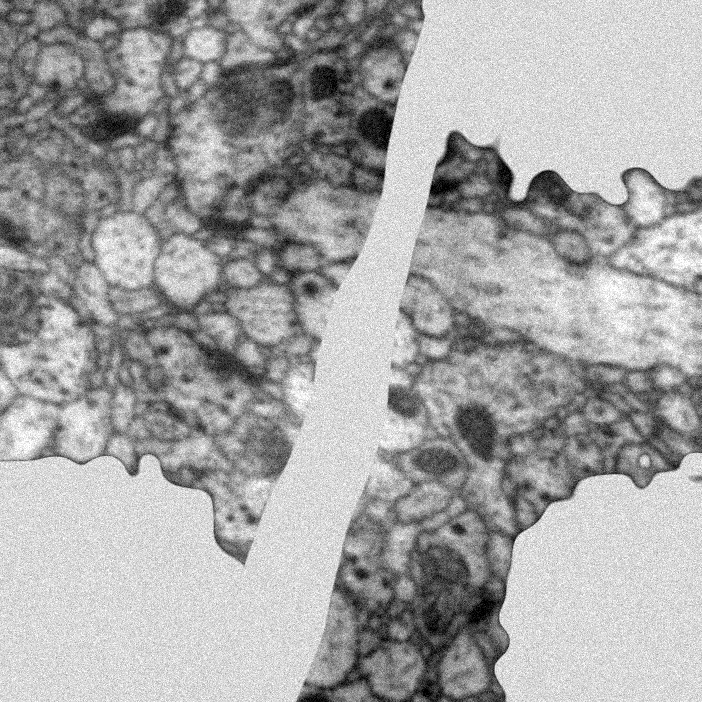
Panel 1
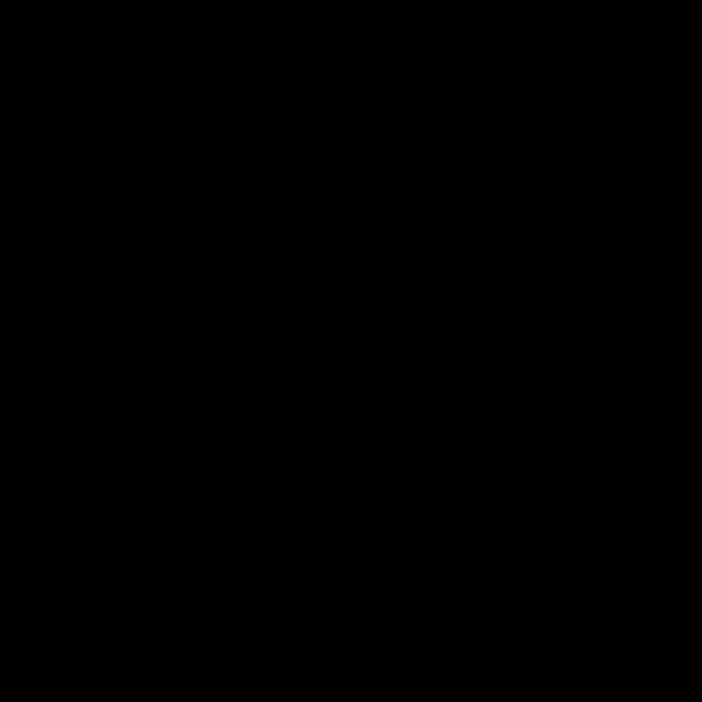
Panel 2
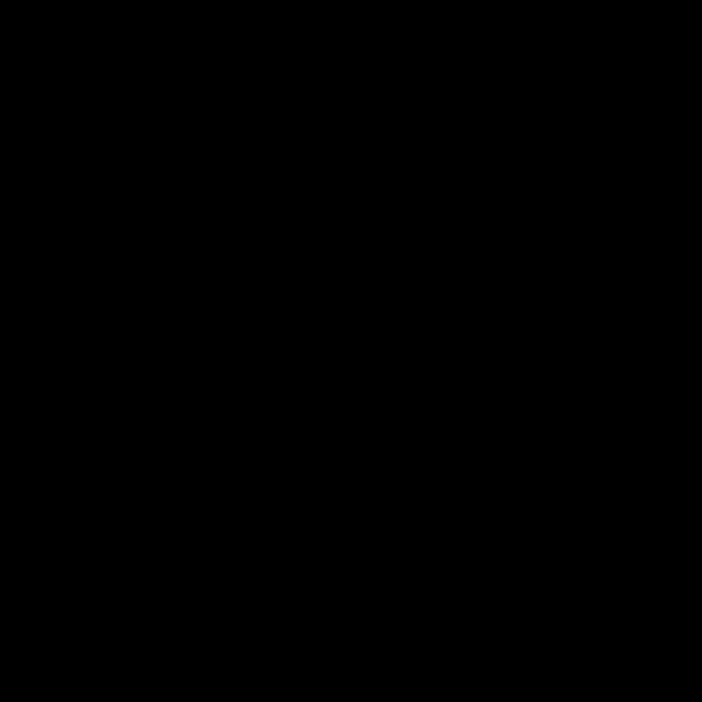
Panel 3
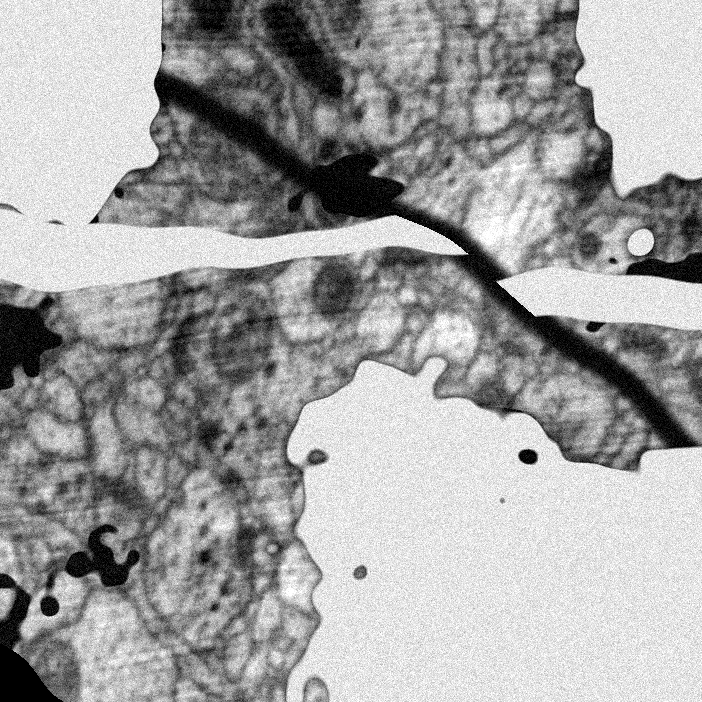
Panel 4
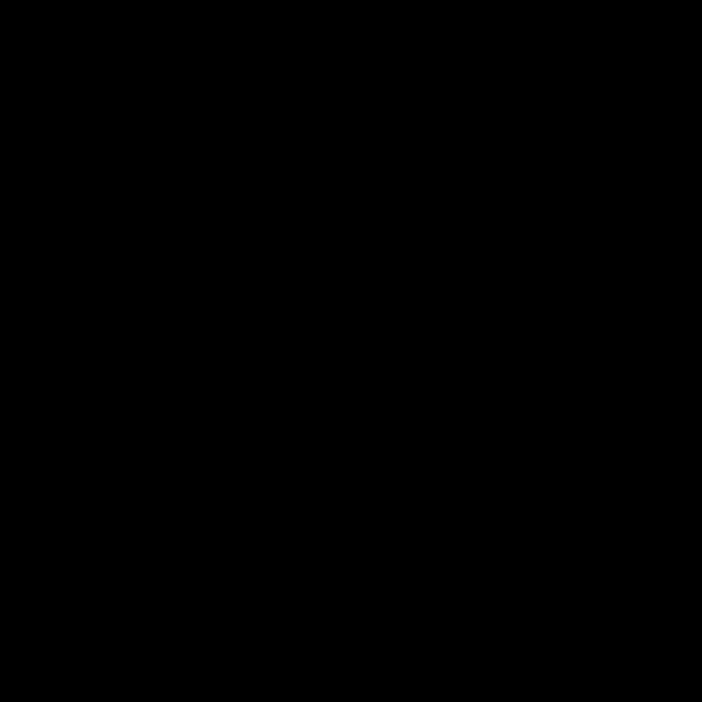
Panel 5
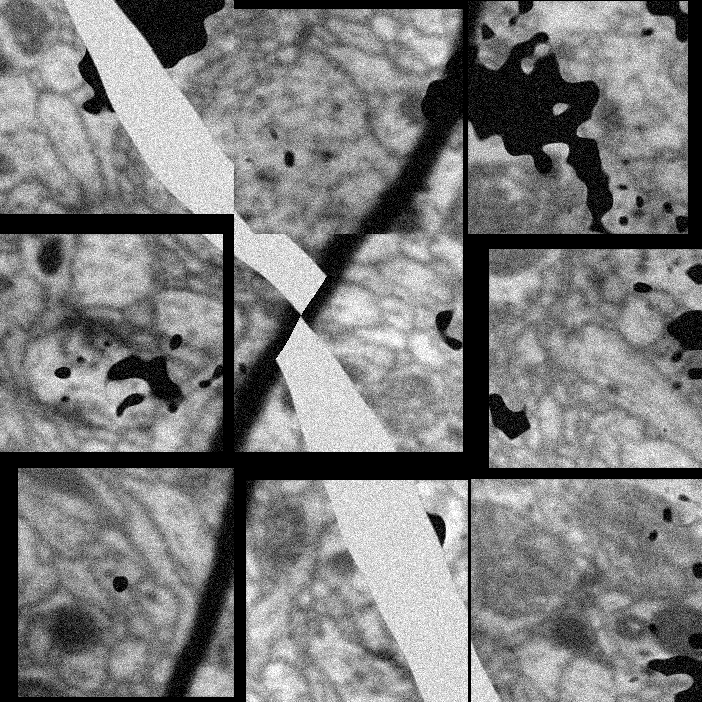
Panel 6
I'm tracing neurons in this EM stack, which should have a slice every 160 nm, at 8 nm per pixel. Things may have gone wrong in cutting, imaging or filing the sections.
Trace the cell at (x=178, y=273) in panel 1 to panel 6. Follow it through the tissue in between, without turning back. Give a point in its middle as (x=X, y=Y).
(x=189, y=317)

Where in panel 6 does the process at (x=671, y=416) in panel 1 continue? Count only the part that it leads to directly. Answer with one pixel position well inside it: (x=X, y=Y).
(x=639, y=324)

